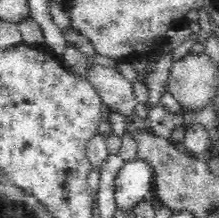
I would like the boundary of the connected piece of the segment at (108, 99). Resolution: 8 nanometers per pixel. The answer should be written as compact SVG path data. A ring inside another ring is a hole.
M92 63L84 72L84 78L95 87L96 92L111 111L122 115L132 115L137 105L134 99L132 83L124 79L115 68Z

